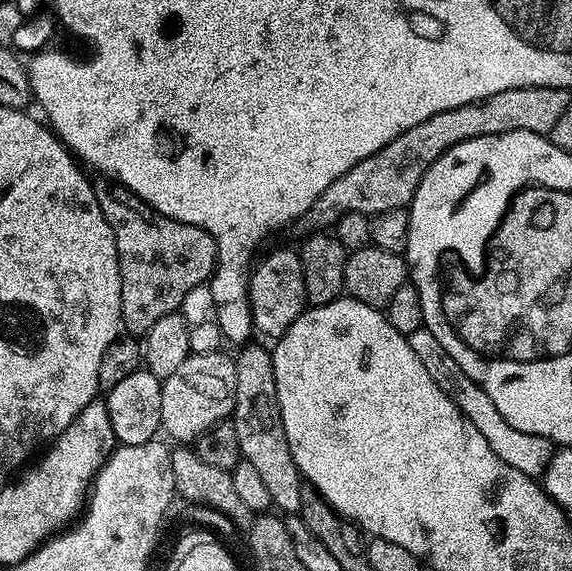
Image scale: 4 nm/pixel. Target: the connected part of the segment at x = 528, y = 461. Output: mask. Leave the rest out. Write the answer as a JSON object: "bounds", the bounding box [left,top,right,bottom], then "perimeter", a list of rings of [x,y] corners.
{"bounds":[408,328,556,479],"perimeter":[[[423,328],[410,333],[408,342],[418,359],[421,360],[422,367],[429,372],[430,379],[438,384],[447,397],[466,415],[470,423],[473,423],[478,433],[493,448],[494,455],[497,455],[498,459],[502,459],[510,467],[519,469],[530,478],[536,479],[543,476],[556,450],[552,441],[542,436],[530,435],[528,432],[518,432],[516,428],[511,427],[510,423],[503,419],[498,409],[494,407],[494,401],[489,395],[482,391],[480,385],[475,384],[469,376],[466,376],[465,372],[458,367],[458,363],[451,359],[446,349],[438,343],[438,339],[428,329]]]}

